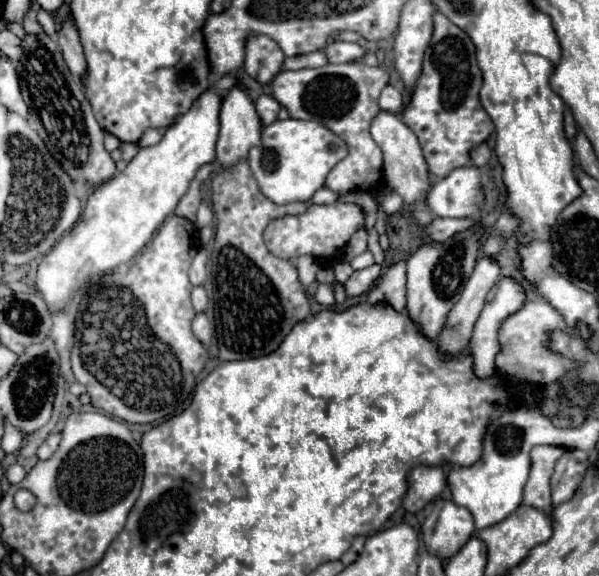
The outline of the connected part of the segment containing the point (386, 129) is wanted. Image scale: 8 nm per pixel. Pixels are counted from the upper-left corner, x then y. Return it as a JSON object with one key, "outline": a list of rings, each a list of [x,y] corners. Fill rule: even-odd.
{"outline":[[[381,110],[371,122],[371,136],[377,142],[377,146],[383,150],[383,172],[385,172],[387,184],[407,204],[423,200],[423,196],[429,190],[429,174],[427,174],[427,162],[421,154],[421,146],[413,130],[409,130],[397,114]]]}

